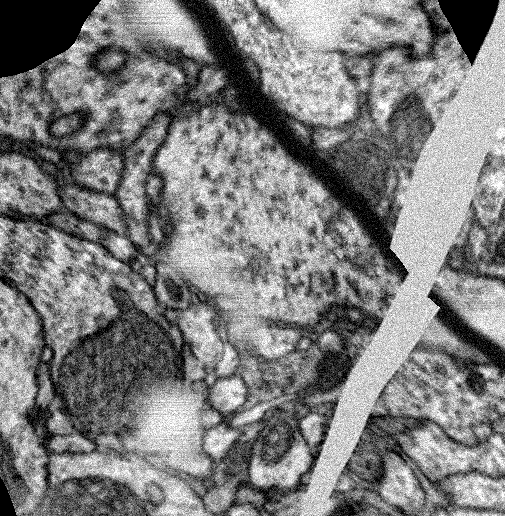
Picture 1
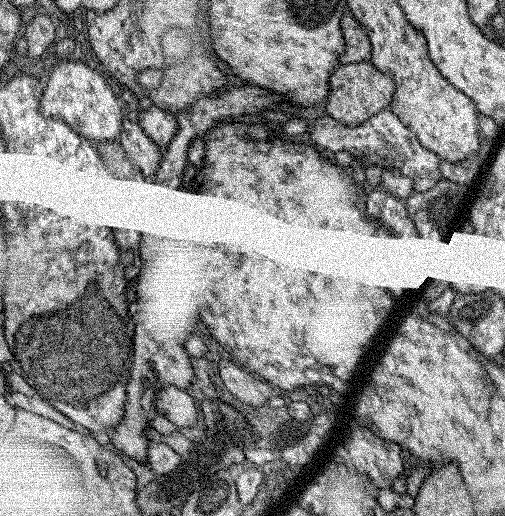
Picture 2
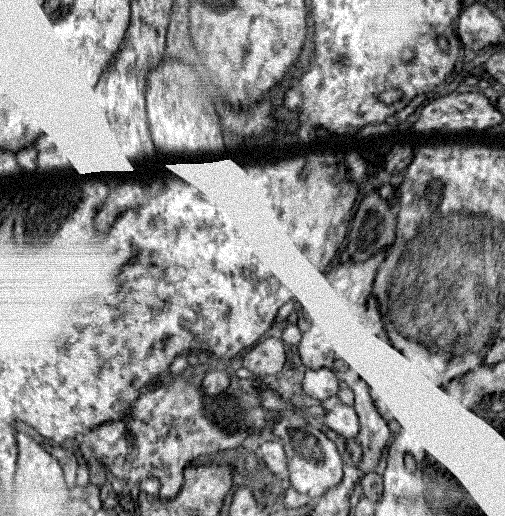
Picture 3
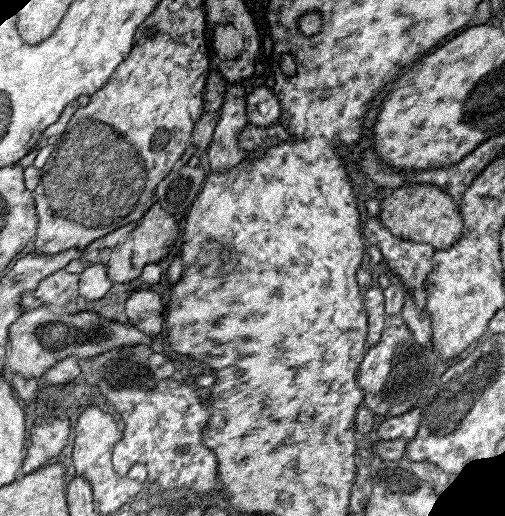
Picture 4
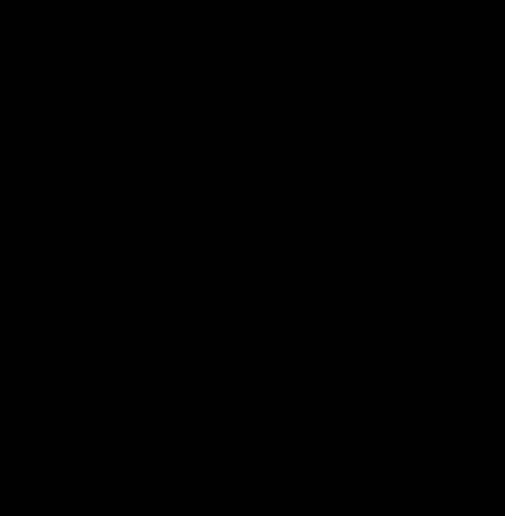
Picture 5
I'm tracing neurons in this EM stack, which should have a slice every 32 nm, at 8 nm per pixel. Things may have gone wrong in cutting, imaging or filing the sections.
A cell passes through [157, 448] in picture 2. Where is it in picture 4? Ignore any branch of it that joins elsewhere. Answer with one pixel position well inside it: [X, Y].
[58, 289]

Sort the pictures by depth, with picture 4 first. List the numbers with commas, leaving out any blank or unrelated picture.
4, 3, 1, 2

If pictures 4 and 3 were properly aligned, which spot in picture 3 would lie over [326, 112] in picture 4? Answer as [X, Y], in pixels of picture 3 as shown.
[328, 99]

